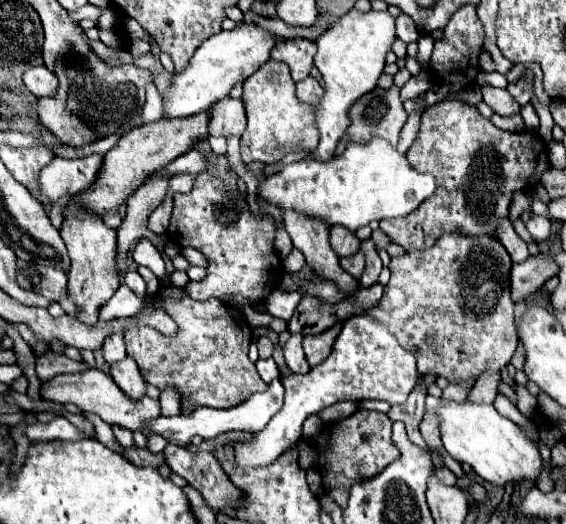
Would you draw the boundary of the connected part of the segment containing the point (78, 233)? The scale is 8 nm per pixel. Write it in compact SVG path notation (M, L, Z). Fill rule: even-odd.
M79 209L67 213L67 219L61 227L61 237L71 257L67 295L77 305L77 319L85 325L95 325L99 319L99 309L115 295L121 285L119 265L115 259L115 231L105 227L103 219L97 215Z

